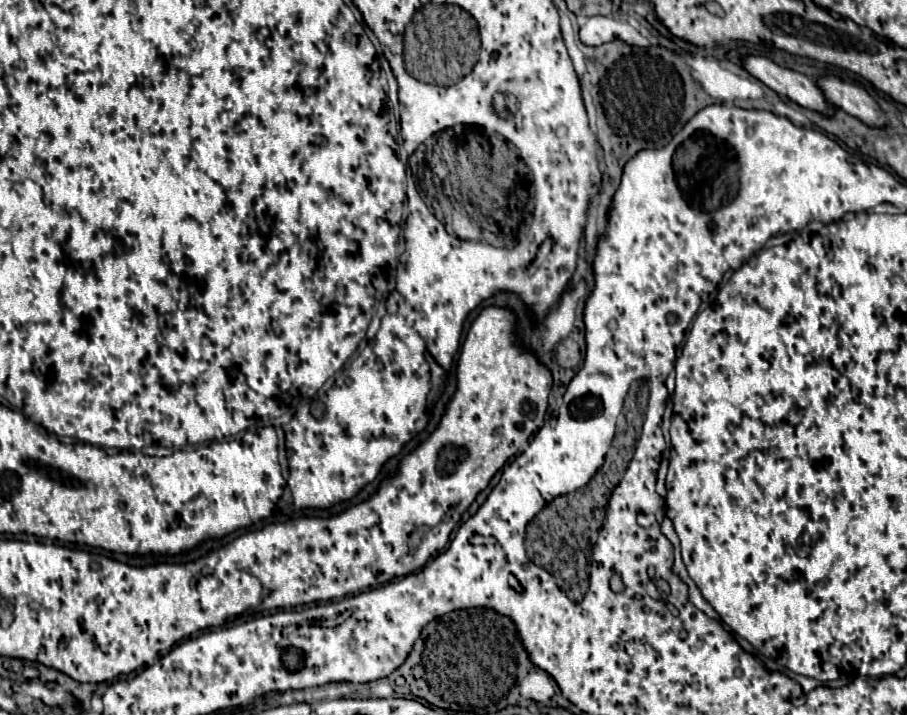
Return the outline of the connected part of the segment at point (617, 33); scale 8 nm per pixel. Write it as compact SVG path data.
M589 17L579 31L579 39L585 45L603 45L605 41L613 41L613 37L621 37L621 41L629 41L629 45L649 45L649 39L643 37L629 23L613 19L613 17Z

